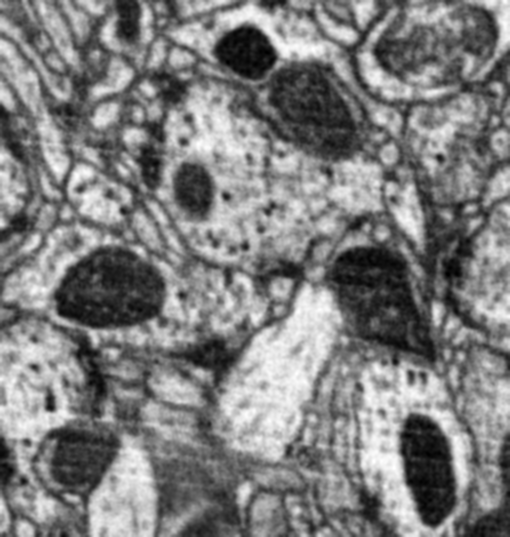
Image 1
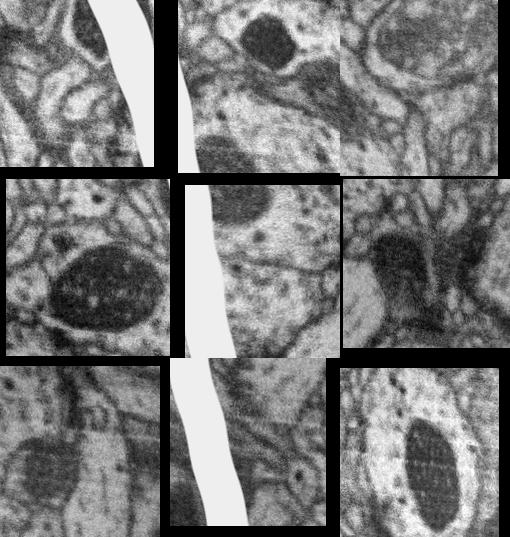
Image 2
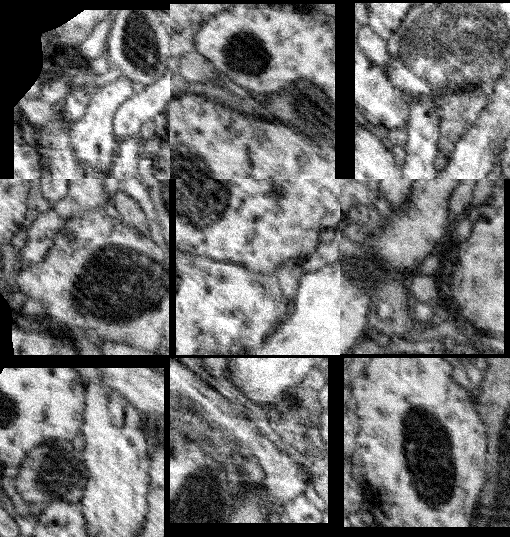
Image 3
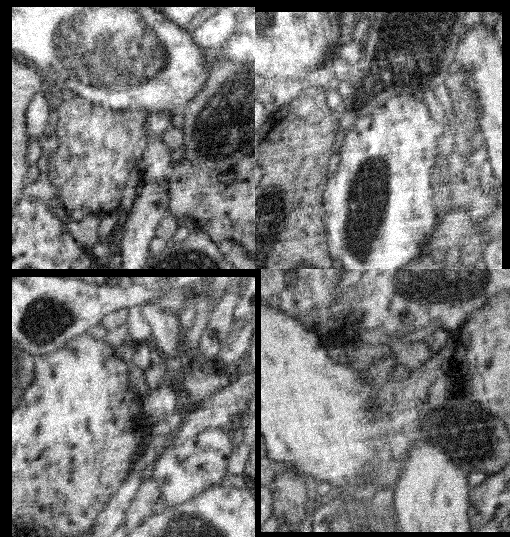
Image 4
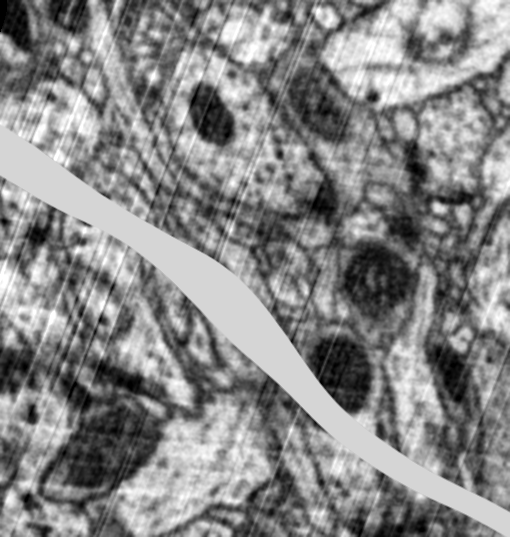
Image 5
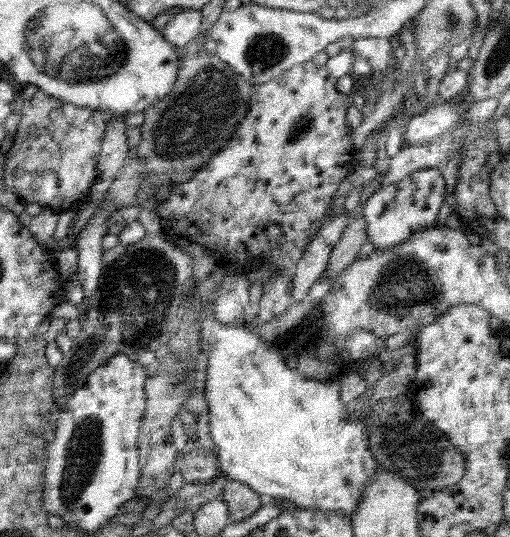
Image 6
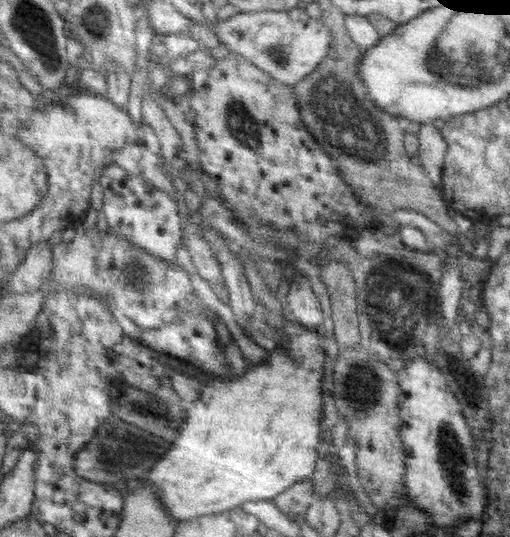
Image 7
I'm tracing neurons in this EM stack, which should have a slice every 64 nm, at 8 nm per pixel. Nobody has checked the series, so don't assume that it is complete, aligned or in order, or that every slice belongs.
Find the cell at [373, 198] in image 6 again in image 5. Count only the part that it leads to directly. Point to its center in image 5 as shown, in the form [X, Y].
[99, 236]

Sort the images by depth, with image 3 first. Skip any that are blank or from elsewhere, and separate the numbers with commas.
3, 2, 1, 4, 6, 7, 5

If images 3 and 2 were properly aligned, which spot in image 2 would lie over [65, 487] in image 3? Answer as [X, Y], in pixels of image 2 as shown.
[48, 489]

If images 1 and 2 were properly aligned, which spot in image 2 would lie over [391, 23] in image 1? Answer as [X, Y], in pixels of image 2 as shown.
[391, 16]

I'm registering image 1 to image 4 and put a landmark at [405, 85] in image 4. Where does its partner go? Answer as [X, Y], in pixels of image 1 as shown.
[386, 345]

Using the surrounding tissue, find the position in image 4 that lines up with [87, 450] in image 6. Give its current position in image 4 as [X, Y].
[372, 191]

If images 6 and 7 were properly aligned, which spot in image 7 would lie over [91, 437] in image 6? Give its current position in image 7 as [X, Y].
[443, 444]

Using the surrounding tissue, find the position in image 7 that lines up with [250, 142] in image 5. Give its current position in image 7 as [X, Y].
[278, 152]

